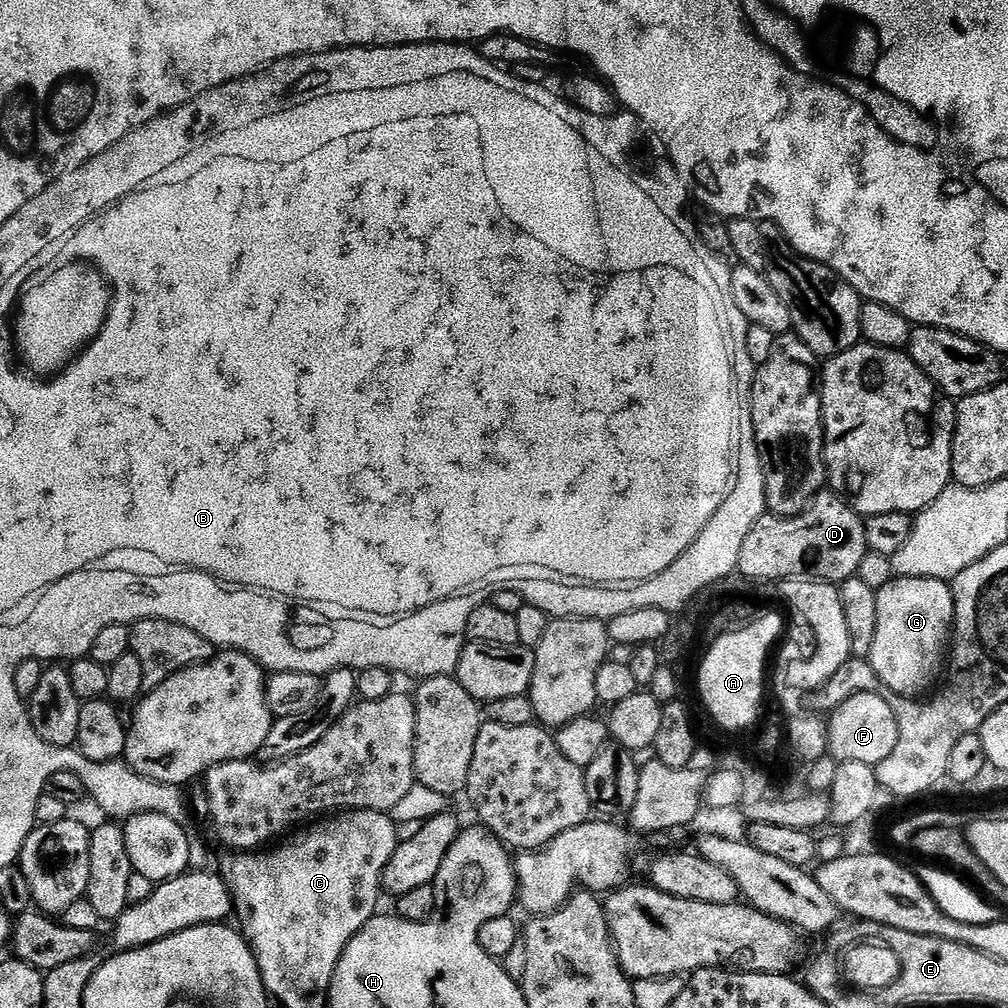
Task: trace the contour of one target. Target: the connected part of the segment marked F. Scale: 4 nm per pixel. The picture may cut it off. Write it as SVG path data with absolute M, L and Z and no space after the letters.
M879 691L855 692L846 702L831 709L827 717L828 749L837 761L866 762L878 765L886 762L894 754L894 745L898 742L898 722L894 710Z

